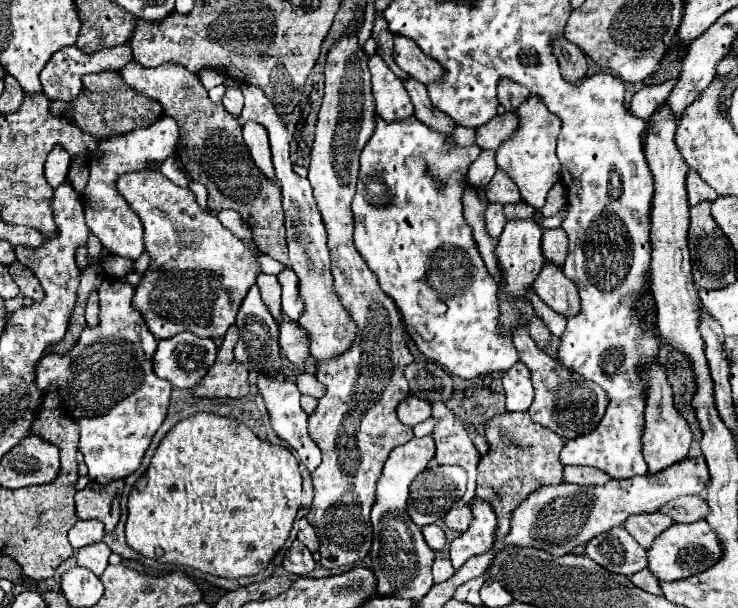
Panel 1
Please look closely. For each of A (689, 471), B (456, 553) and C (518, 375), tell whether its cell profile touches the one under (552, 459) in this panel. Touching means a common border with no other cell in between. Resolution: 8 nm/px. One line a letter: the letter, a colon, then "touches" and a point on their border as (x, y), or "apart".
A: touches (521, 502)
B: touches (493, 513)
C: touches (516, 411)

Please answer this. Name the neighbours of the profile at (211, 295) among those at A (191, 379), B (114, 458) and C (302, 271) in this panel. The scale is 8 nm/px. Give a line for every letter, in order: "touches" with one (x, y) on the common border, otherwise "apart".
A: touches (190, 333)
B: touches (142, 317)
C: apart

